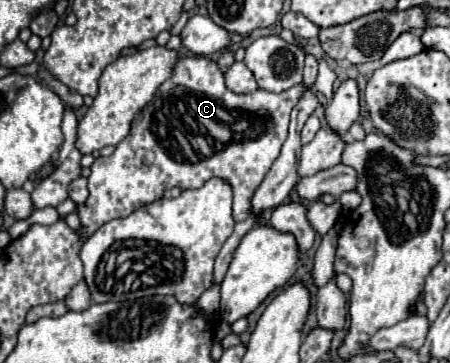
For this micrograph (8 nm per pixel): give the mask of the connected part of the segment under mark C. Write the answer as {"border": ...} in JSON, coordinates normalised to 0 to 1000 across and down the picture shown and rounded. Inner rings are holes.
{"border":[[[680,152],[676,179],[676,223],[640,251],[600,256],[587,245],[569,245],[551,262],[516,256],[498,234],[498,207],[484,190],[480,168],[467,157],[404,157],[387,185],[387,207],[364,223],[342,273],[302,317],[293,339],[293,361],[284,377],[258,405],[244,433],[218,433],[204,455],[204,477],[196,488],[200,537],[187,570],[173,570],[182,609],[182,653],[196,658],[213,631],[231,614],[284,598],[293,581],[347,554],[378,515],[400,521],[440,521],[462,493],[489,488],[511,504],[520,532],[520,609],[542,609],[556,592],[556,543],[600,471],[613,444],[627,394],[640,377],[640,333],[644,306],[671,267],[671,251],[702,223],[707,207],[707,163],[698,152]]]}

